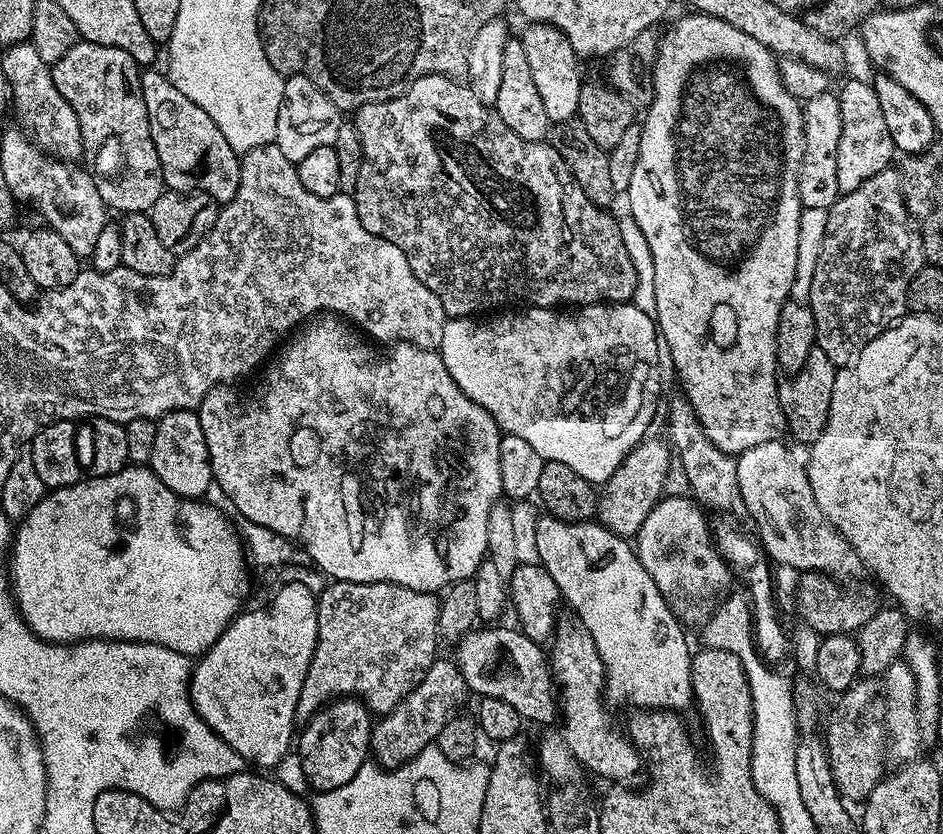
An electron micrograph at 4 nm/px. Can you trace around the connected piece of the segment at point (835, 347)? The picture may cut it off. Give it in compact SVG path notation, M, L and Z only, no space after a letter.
M895 167L874 174L874 178L866 178L858 190L845 192L832 203L828 209L818 266L814 266L814 282L810 282L810 294L806 297L814 314L817 347L832 364L850 364L878 334L892 327L909 311L908 287L914 274L918 274L925 263L919 231L904 203L902 176L899 171L895 172Z

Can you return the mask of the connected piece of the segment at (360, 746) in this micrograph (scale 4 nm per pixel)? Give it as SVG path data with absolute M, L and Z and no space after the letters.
M355 698L333 700L307 721L303 725L304 733L298 736L301 770L307 787L316 792L329 792L338 790L338 786L346 786L369 759L373 723L364 701Z

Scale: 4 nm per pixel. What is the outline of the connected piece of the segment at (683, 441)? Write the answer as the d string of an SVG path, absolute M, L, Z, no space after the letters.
M676 394L668 404L668 432L671 447L688 478L693 499L716 512L741 513L744 503L738 485L737 459L718 449L718 446L707 438L701 423L698 422L696 411L682 394Z

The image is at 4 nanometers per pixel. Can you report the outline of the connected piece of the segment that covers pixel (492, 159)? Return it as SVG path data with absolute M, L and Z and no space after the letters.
M423 76L415 80L398 98L374 102L373 104L363 104L363 106L357 108L354 113L354 125L361 139L362 154L364 155L361 162L361 170L358 172L357 186L354 193L358 218L362 222L362 226L366 226L366 230L370 230L370 234L378 234L382 238L386 238L386 242L394 242L394 246L398 246L398 250L402 250L402 254L406 254L406 262L410 262L410 270L414 270L414 278L418 278L418 282L422 282L422 286L426 286L426 290L433 292L438 298L438 302L442 302L442 310L444 311L445 317L470 316L476 318L481 314L488 314L493 310L500 310L505 306L515 305L512 304L515 300L524 300L520 302L534 308L556 308L557 306L583 306L586 304L602 304L605 302L622 304L631 301L635 297L632 295L636 292L636 264L632 261L632 256L628 253L627 246L624 245L624 236L620 233L620 224L611 216L611 211L599 208L594 202L590 202L590 198L586 198L582 186L578 186L578 182L570 174L570 170L566 166L562 154L558 154L558 150L554 150L551 143L518 138L518 134L514 134L514 130L510 130L510 126L506 126L506 122L502 122L502 118L496 112L495 107L483 104L473 94L472 89L468 87L467 83L461 82L459 79L451 76Z

